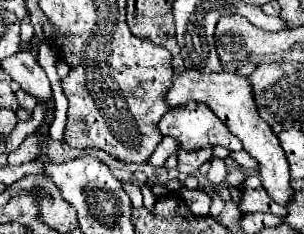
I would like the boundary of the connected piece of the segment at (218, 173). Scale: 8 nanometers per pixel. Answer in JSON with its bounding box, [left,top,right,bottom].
[206,158,228,184]

